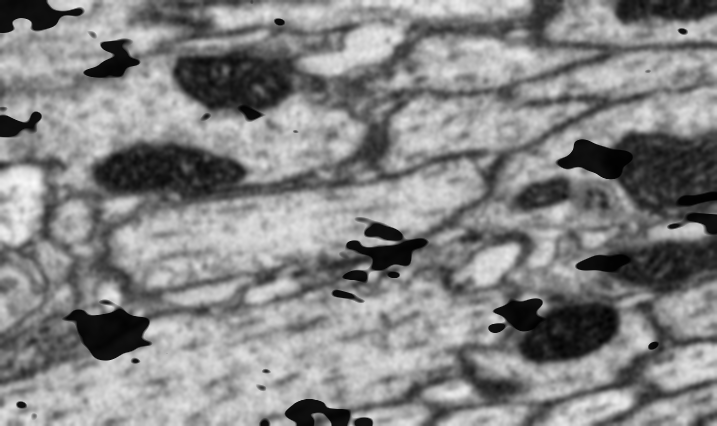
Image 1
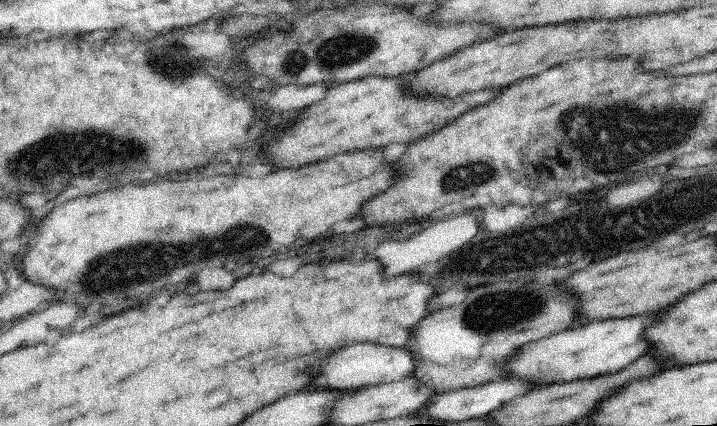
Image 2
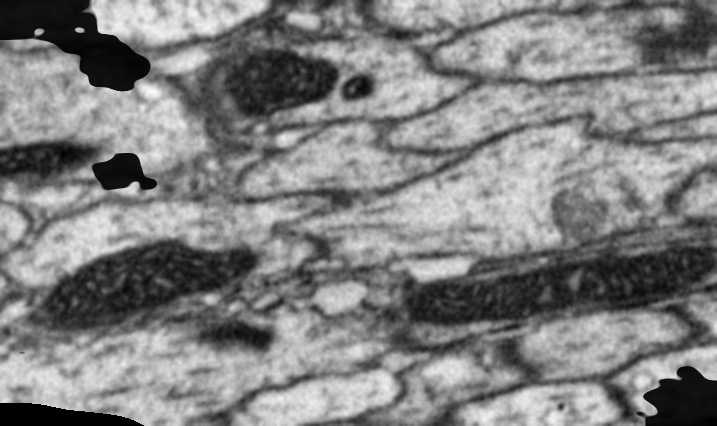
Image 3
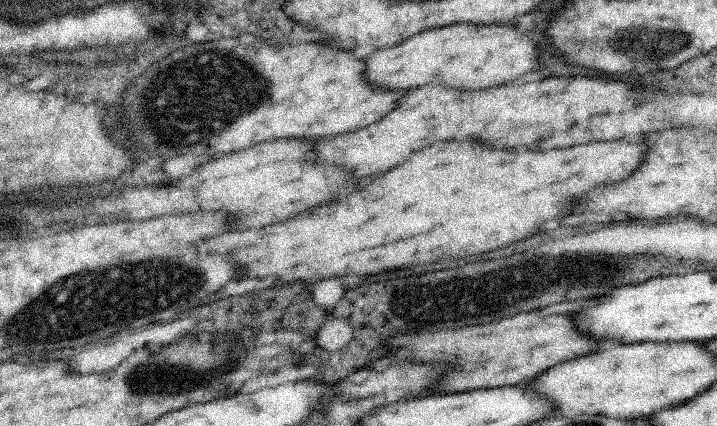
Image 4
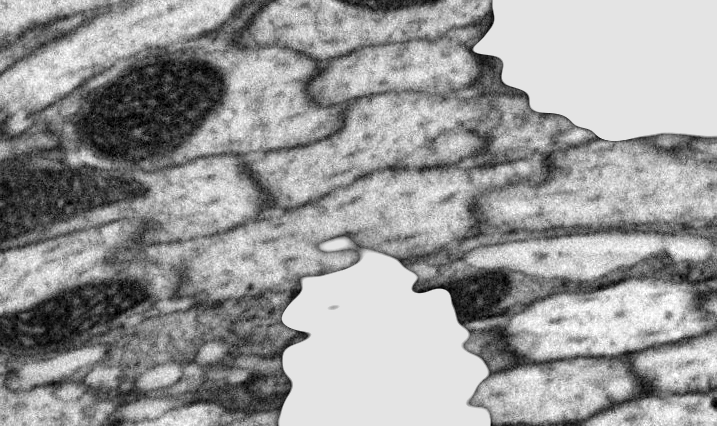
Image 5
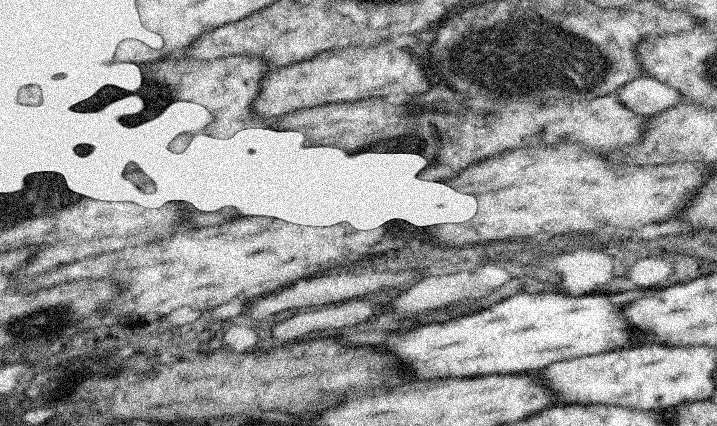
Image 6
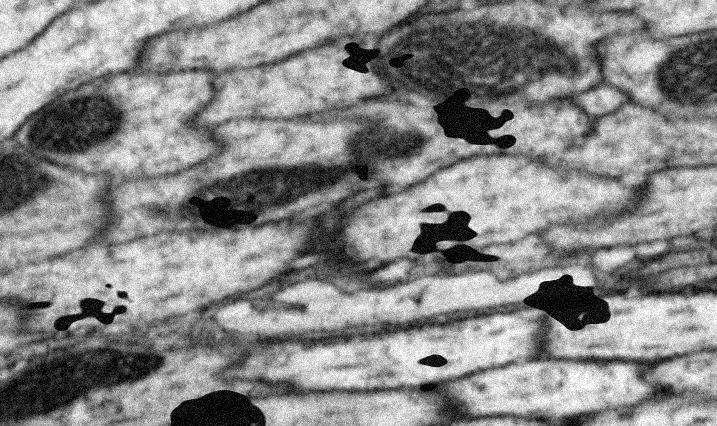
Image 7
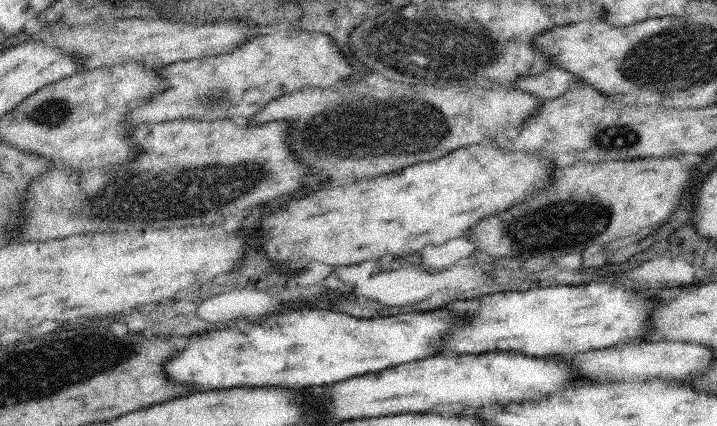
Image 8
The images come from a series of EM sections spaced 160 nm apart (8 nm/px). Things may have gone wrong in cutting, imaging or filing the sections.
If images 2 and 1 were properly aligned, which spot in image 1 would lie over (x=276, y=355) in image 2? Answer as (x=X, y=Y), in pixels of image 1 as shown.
(x=293, y=379)

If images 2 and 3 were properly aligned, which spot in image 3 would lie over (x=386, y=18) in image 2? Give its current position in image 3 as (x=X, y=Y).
(x=437, y=49)

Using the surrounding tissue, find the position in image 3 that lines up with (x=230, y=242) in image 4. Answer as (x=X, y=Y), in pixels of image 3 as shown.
(x=241, y=236)

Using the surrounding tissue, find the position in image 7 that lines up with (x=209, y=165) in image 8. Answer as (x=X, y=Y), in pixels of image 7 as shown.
(x=203, y=180)

